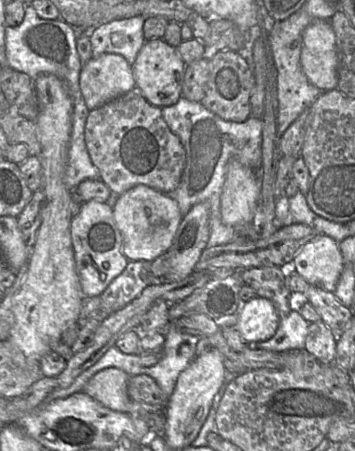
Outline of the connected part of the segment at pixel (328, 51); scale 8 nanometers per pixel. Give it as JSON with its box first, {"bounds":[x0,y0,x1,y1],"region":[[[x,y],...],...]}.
{"bounds":[301,20,337,92],"region":[[[314,20],[301,37],[302,69],[309,81],[323,92],[337,88],[336,36],[328,20]]]}

